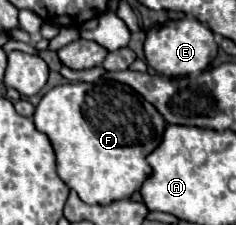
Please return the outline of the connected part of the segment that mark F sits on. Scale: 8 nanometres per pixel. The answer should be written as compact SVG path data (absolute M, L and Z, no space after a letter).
M108 78L52 88L36 106L34 124L52 142L64 184L86 204L100 206L130 198L142 188L152 174L146 156L158 148L166 130L166 120L146 98Z

